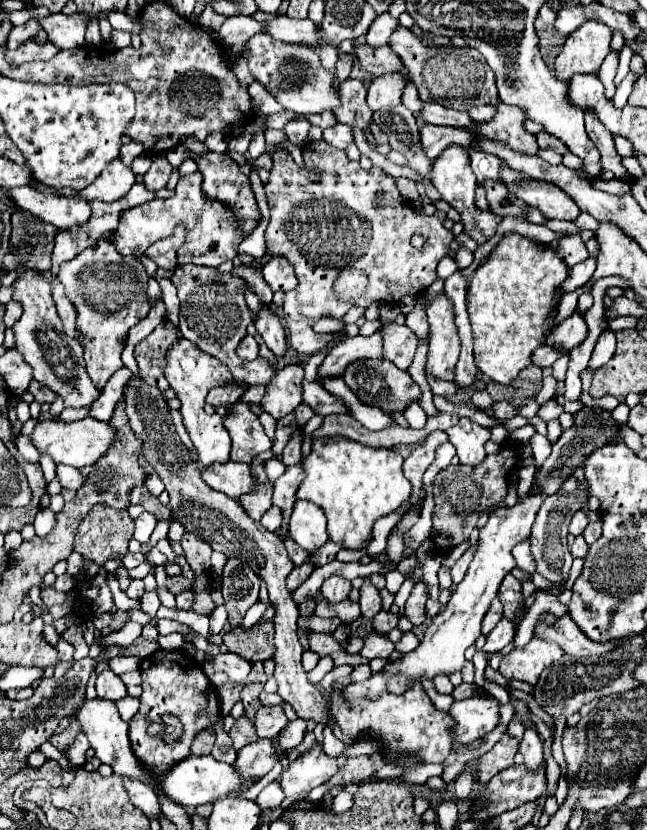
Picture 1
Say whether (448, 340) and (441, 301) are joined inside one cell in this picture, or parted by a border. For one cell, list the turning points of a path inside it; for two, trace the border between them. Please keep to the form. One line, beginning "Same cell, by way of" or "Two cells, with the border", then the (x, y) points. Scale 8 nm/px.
Same cell, by way of (447, 321)

